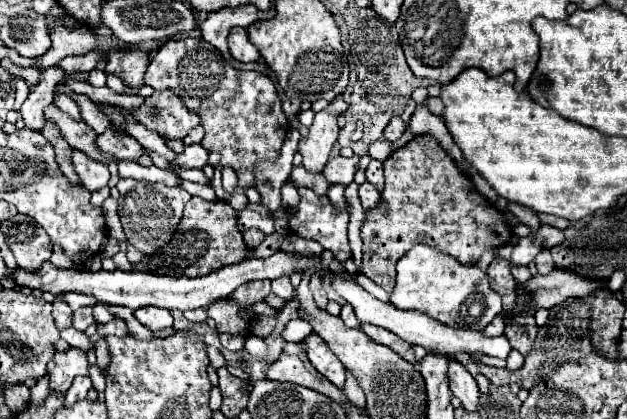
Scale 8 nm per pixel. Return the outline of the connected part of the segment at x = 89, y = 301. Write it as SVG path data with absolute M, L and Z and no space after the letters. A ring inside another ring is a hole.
M66 292L66 294L58 294L56 296L58 300L64 300L72 310L80 308L80 306L94 306L96 300L92 296L86 296L86 294L76 294L76 292Z

